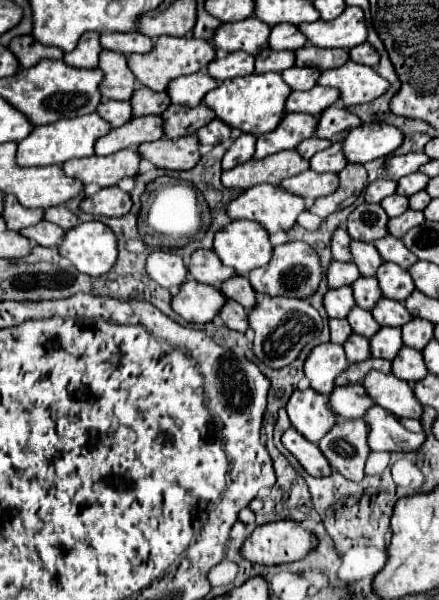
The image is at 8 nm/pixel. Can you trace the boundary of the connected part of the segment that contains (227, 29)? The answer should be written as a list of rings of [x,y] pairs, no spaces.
[[[249,17],[237,23],[225,23],[215,33],[215,45],[227,53],[245,51],[249,55],[257,55],[267,49],[271,27],[257,17]]]

